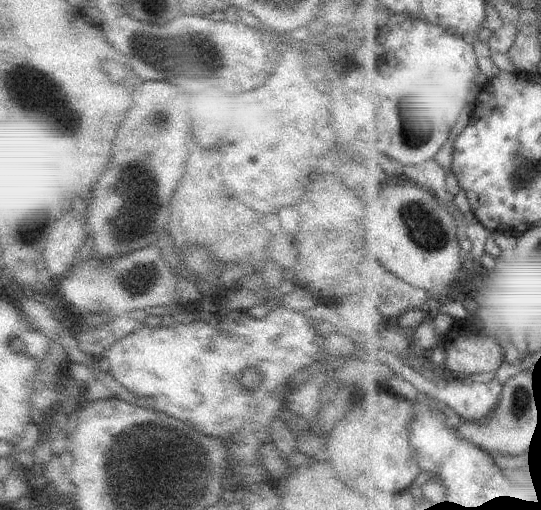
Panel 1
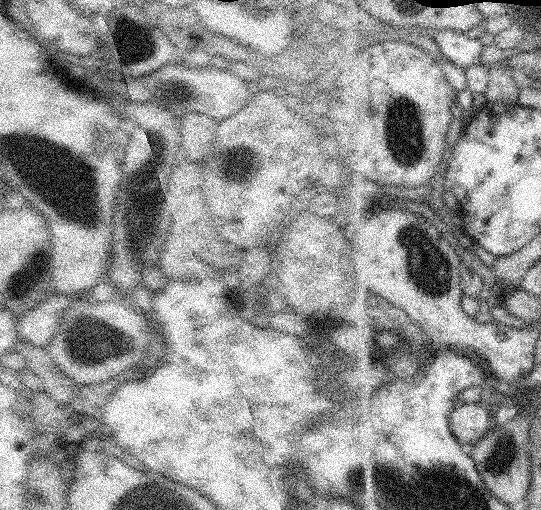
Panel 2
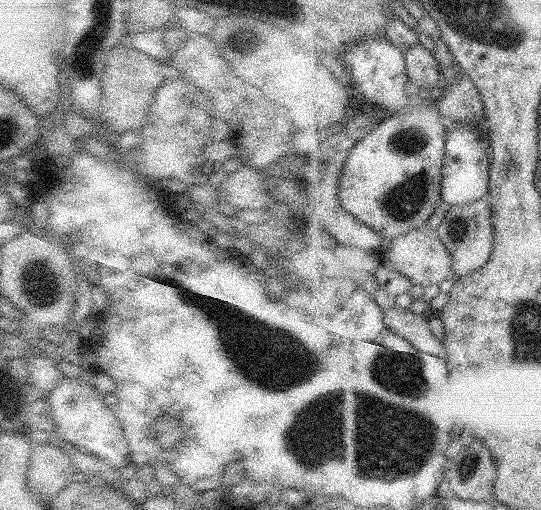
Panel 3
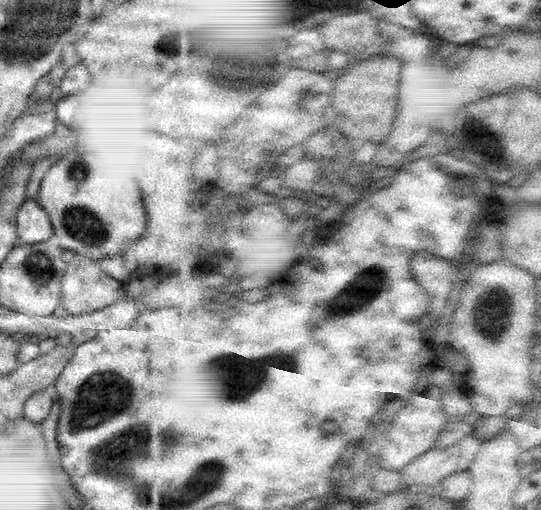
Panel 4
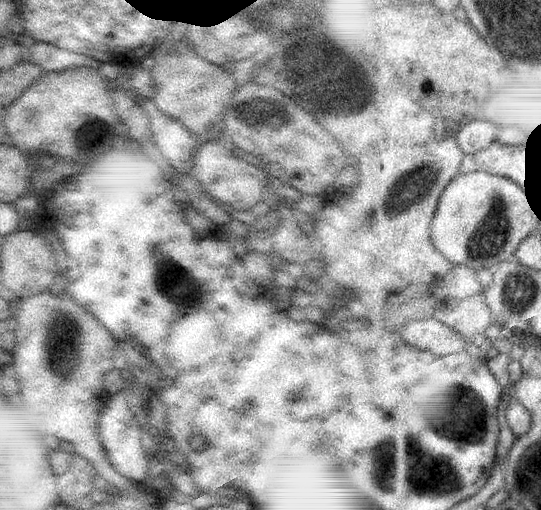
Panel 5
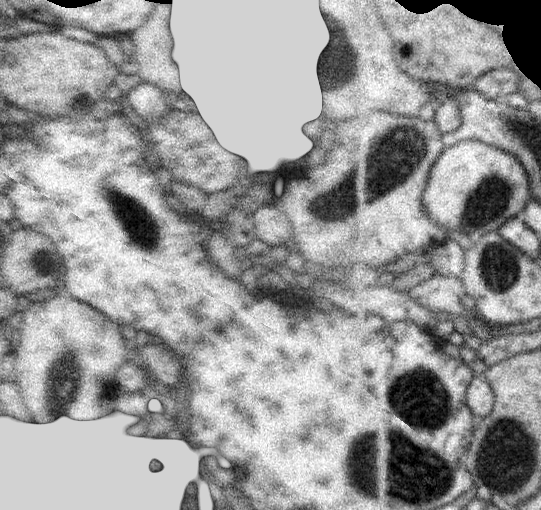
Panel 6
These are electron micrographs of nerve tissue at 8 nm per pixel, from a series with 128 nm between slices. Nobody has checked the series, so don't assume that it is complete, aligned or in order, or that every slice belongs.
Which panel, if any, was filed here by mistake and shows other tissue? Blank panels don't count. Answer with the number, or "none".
none

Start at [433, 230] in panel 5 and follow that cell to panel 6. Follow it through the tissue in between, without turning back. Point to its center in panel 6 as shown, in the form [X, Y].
[476, 189]

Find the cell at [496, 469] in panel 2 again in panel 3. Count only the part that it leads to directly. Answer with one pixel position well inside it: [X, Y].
[472, 477]

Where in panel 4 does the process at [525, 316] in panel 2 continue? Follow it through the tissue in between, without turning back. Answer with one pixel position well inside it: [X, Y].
[84, 289]

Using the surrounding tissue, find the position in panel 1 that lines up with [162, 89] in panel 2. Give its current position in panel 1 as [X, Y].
[179, 53]

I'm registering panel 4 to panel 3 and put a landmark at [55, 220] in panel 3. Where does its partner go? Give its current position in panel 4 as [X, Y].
[444, 245]

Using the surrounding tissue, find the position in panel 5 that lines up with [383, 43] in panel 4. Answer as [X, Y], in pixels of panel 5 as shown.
[181, 58]

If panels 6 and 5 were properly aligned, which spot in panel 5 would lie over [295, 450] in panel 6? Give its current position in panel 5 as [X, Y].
[313, 450]

